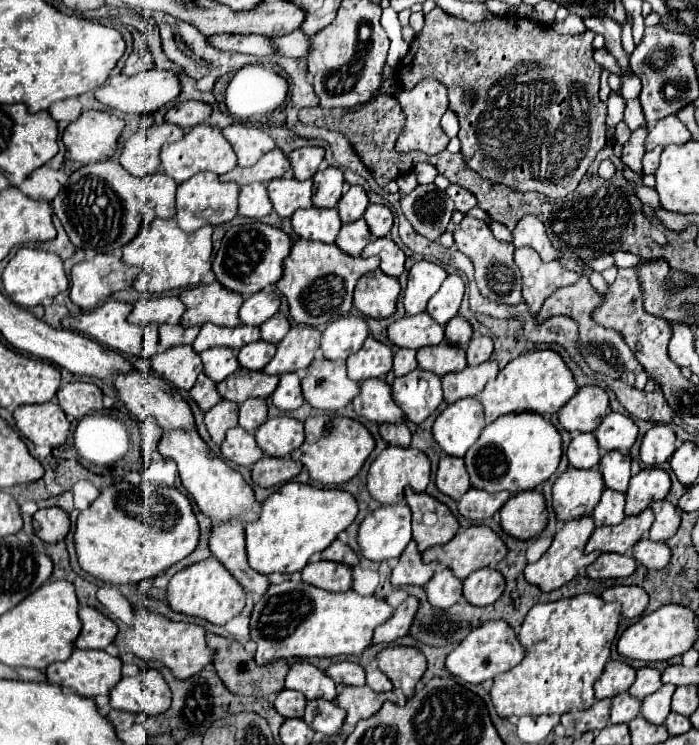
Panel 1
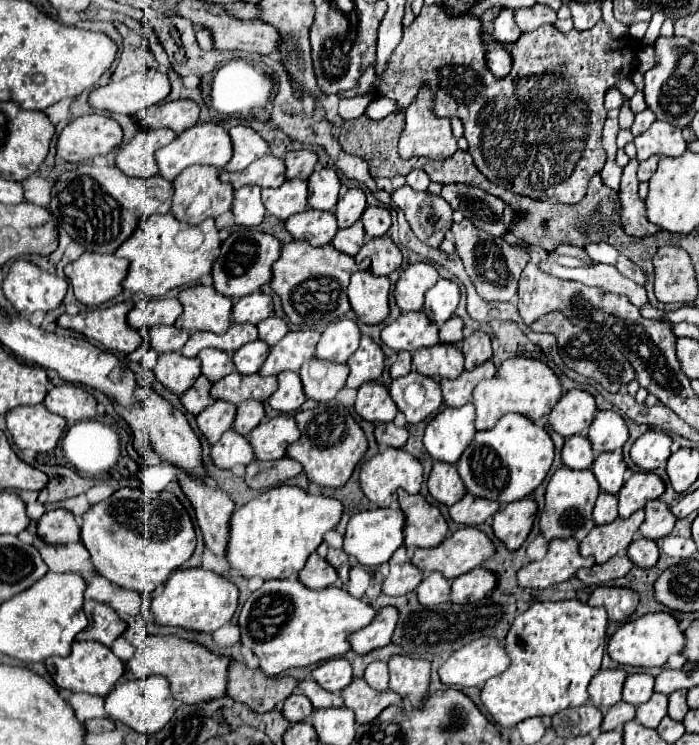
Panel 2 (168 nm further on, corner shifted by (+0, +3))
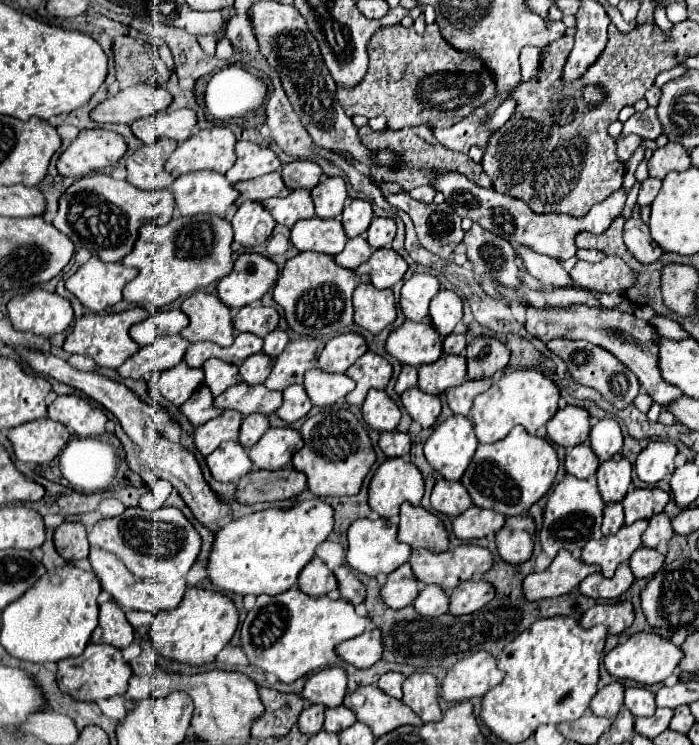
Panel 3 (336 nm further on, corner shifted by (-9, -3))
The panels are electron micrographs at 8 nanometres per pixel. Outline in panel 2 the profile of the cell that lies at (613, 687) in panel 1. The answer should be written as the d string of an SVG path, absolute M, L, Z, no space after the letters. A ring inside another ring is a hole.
M621 669L599 671L599 675L595 675L589 683L589 699L591 699L593 707L609 709L615 703L619 703L625 677L627 677L627 673Z

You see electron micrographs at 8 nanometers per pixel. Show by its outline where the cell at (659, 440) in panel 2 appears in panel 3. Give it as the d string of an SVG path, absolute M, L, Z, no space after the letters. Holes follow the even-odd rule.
M650 441L634 463L636 475L648 485L656 485L660 479L672 475L676 453L678 449L670 441Z

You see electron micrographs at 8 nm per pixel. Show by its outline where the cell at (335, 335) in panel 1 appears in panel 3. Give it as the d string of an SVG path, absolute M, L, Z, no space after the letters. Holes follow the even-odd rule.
M354 331L342 333L326 343L324 351L318 357L318 367L322 371L344 373L366 351L368 351L366 339L360 333L354 333Z

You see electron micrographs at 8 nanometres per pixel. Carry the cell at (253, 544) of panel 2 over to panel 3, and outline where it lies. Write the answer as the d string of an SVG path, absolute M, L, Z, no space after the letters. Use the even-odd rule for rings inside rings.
M322 499L296 501L290 509L262 509L224 525L214 539L208 577L220 589L240 595L278 595L296 585L300 571L314 559L316 547L334 529L334 509Z

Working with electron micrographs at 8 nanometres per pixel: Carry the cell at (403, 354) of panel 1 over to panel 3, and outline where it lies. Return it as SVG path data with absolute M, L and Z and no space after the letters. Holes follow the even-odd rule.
M404 365L394 389L396 389L396 393L400 395L402 391L406 391L406 389L410 389L410 387L416 387L416 383L418 383L418 369L412 367L412 365Z

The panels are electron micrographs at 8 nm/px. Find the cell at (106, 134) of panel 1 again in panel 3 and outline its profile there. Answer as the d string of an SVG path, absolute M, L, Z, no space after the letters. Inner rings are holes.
M84 129L60 155L56 167L64 177L84 177L92 171L110 167L126 153L124 137L108 129Z

